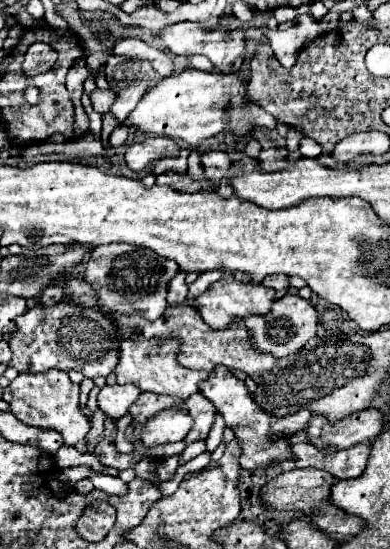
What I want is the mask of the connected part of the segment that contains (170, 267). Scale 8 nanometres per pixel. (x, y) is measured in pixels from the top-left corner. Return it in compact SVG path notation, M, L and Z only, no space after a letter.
M111 243L99 245L91 251L91 259L87 261L87 269L83 279L97 293L97 303L105 311L119 313L141 313L141 317L155 321L167 309L167 289L169 281L177 275L177 263L165 257L157 257L151 249L141 249L139 245Z

